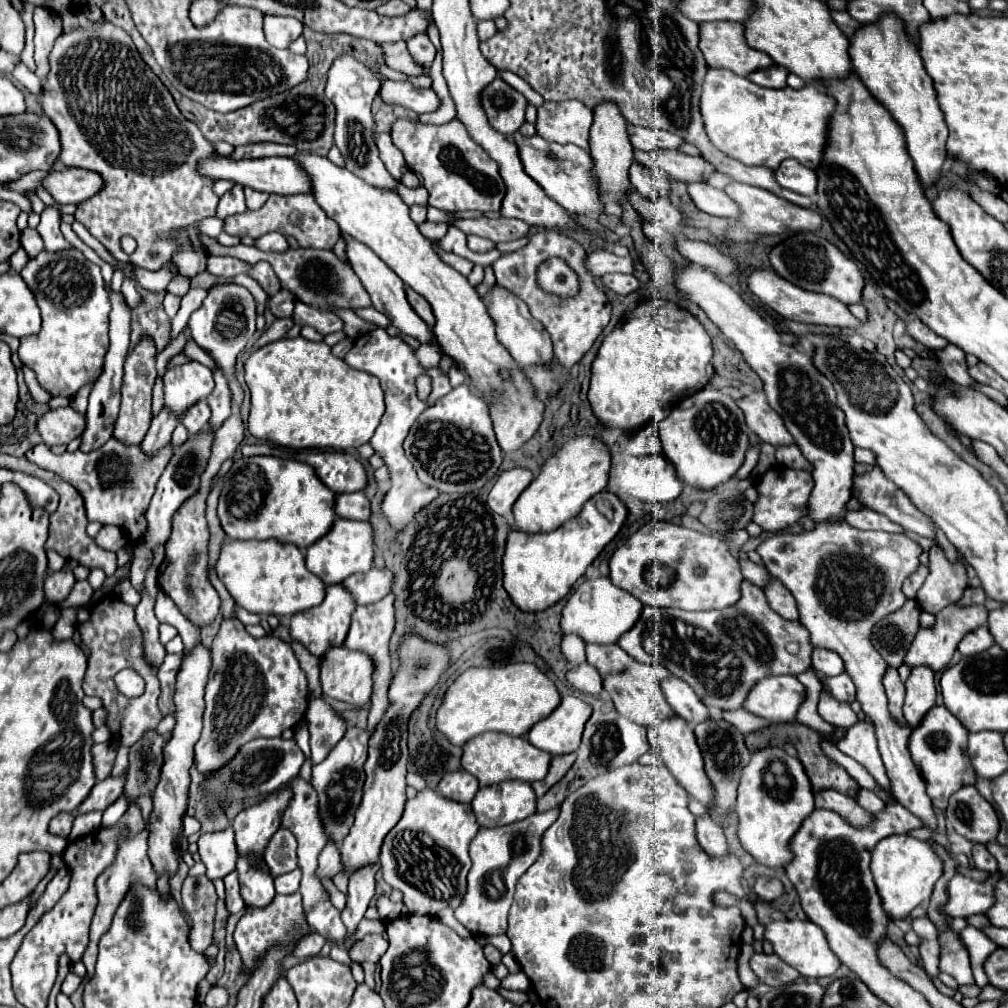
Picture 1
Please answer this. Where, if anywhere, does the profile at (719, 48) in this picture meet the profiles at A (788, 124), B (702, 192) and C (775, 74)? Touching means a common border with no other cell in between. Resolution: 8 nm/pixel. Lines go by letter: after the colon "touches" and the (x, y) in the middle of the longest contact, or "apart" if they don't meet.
A: touches (729, 70)
B: apart
C: touches (759, 68)

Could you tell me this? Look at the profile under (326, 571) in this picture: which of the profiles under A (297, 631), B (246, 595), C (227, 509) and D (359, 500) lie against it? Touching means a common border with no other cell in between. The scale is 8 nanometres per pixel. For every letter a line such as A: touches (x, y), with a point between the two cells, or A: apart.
A: touches (333, 584)
B: touches (311, 571)
C: touches (321, 537)
D: touches (353, 519)

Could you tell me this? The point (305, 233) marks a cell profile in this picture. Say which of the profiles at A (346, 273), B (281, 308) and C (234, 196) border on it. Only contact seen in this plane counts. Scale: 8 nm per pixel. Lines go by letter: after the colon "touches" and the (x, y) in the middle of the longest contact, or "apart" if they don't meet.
A: touches (316, 248)
B: apart
C: touches (236, 213)

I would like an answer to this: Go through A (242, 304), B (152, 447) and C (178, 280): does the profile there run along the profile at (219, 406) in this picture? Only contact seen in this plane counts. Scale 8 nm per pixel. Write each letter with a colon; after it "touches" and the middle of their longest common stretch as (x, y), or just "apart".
A: touches (228, 387)
B: apart
C: apart

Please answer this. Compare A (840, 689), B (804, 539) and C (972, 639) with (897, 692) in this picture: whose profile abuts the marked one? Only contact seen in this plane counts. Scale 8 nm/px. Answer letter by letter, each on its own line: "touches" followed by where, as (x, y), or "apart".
A: apart
B: touches (887, 699)
C: apart

